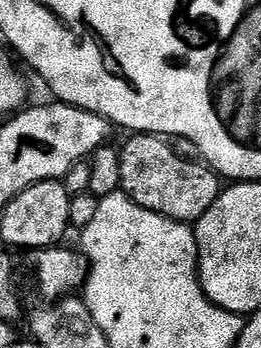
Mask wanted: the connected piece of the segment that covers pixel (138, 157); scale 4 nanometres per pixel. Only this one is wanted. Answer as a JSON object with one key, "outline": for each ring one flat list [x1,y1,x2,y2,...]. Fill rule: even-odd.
{"outline":[[138,133,130,136,125,146,120,146,119,163,120,192,126,193,139,207,155,211,172,221,196,223,223,188,223,181,208,165,188,161,172,149,170,142,160,135]]}

